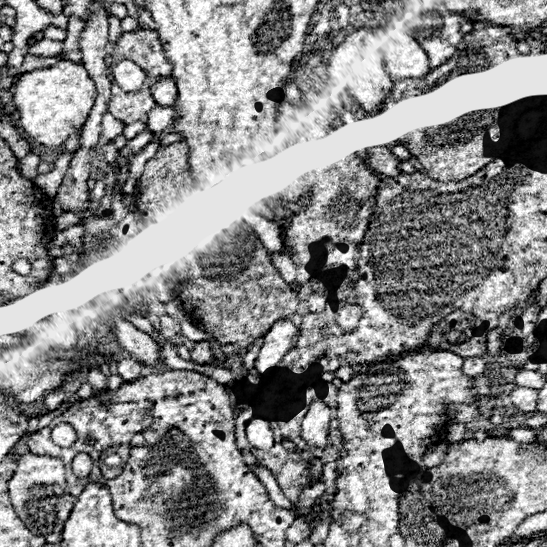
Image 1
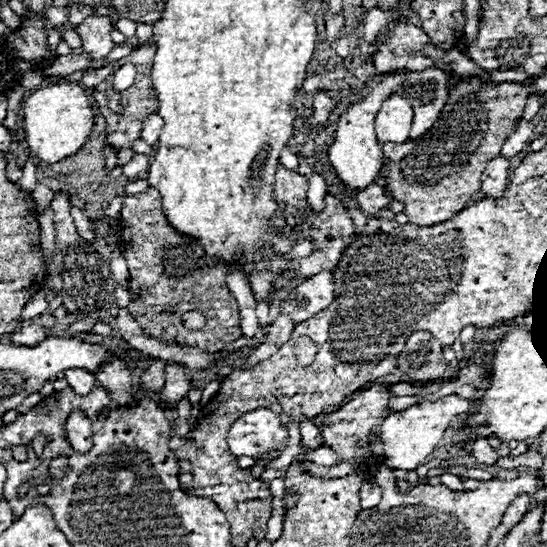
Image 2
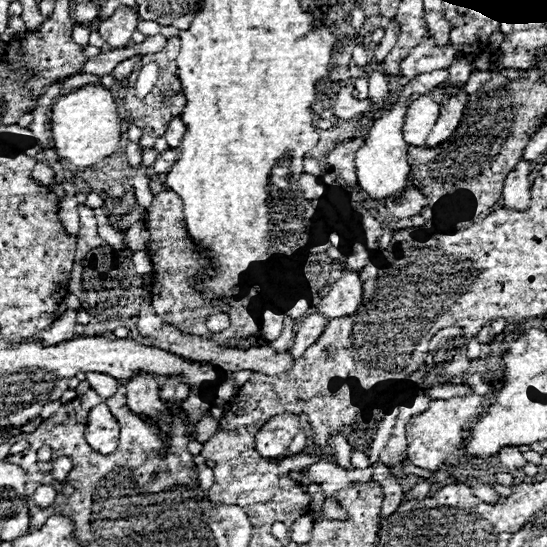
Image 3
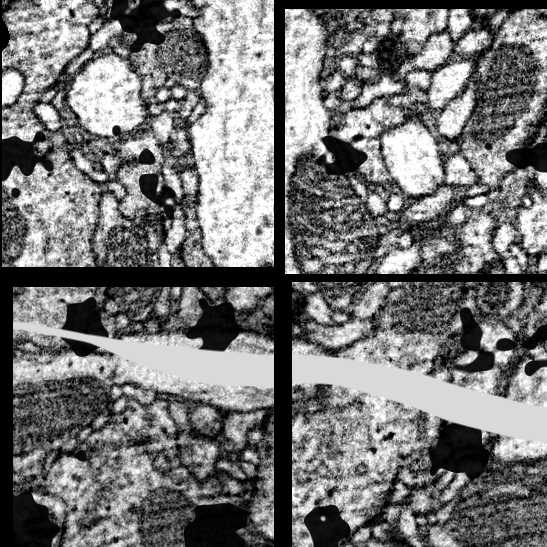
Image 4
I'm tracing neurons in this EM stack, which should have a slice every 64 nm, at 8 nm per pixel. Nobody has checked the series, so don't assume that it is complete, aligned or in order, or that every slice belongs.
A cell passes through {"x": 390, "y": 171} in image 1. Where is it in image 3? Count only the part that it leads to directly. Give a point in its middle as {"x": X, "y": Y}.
{"x": 413, "y": 202}

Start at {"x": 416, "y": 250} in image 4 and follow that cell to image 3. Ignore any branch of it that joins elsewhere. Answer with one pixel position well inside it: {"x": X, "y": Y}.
{"x": 343, "y": 300}

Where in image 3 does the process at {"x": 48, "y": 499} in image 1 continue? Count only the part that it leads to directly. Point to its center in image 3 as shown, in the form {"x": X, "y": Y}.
{"x": 2, "y": 485}

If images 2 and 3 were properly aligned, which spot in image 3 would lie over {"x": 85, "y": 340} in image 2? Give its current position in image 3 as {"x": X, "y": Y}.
{"x": 108, "y": 342}

